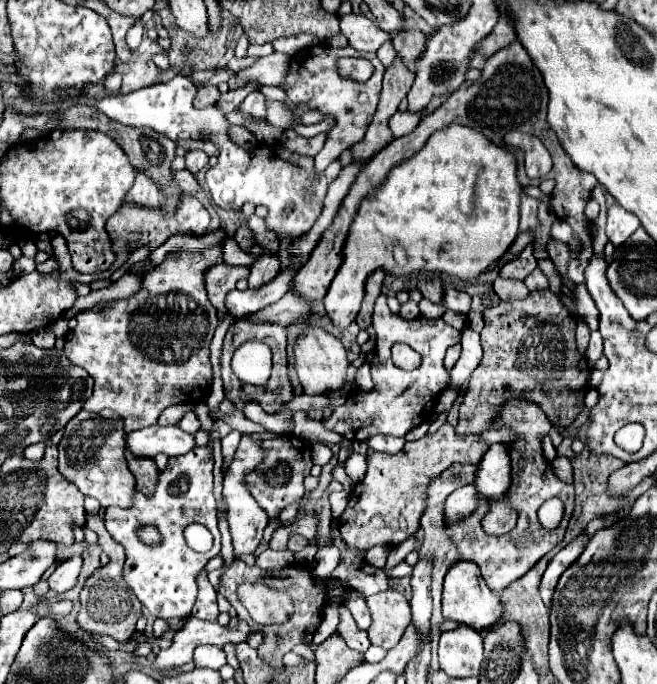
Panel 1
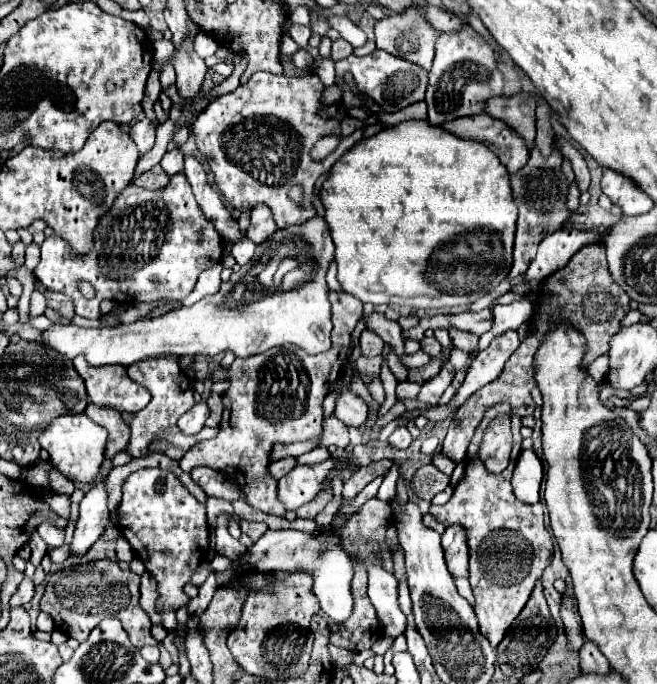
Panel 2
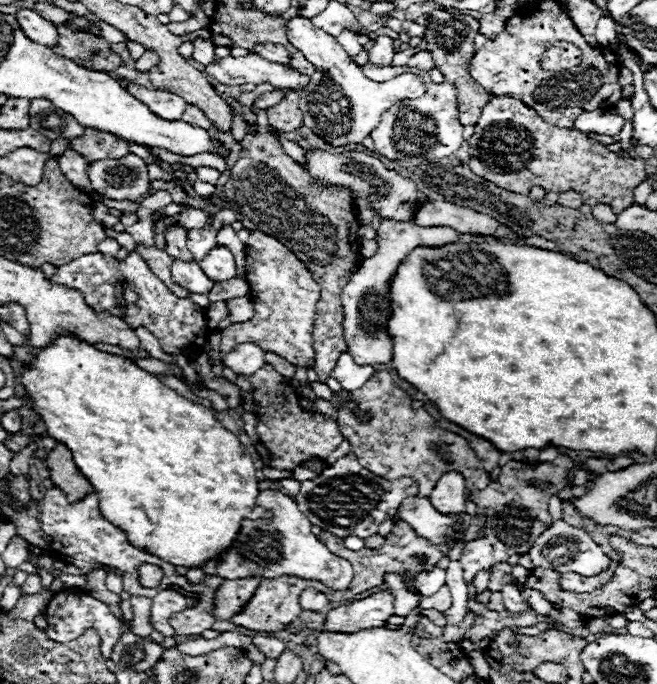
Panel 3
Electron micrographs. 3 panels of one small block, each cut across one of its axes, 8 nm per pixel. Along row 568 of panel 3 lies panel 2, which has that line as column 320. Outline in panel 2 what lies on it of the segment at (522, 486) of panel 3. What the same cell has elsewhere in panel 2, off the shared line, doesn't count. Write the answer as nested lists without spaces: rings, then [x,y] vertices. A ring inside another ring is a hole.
[[[332,456],[320,464],[292,468],[278,480],[278,500],[286,506],[286,510],[296,510],[298,506],[314,500],[322,488],[322,480],[338,464],[350,464],[350,456]]]

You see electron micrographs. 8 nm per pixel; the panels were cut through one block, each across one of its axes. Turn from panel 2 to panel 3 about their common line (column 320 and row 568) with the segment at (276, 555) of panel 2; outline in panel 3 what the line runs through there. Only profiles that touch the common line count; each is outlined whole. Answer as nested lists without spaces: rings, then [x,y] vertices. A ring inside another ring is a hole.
[[[564,520],[554,522],[530,548],[528,552],[530,560],[534,562],[534,566],[540,566],[544,570],[556,570],[560,574],[564,572],[576,572],[582,576],[596,576],[604,570],[608,570],[610,566],[610,558],[602,552],[602,548],[580,528],[574,528],[570,524],[566,524]]]

